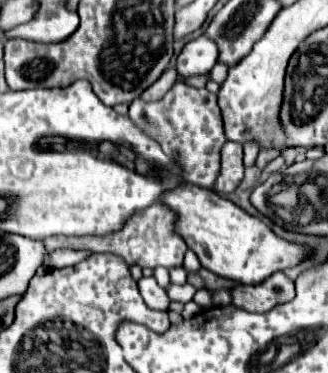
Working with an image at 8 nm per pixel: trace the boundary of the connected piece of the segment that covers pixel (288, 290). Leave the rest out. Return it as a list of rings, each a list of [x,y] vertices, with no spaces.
[[[283,272],[273,274],[259,286],[235,286],[231,288],[231,298],[237,308],[247,312],[269,312],[277,304],[289,302],[295,296],[295,284]]]

